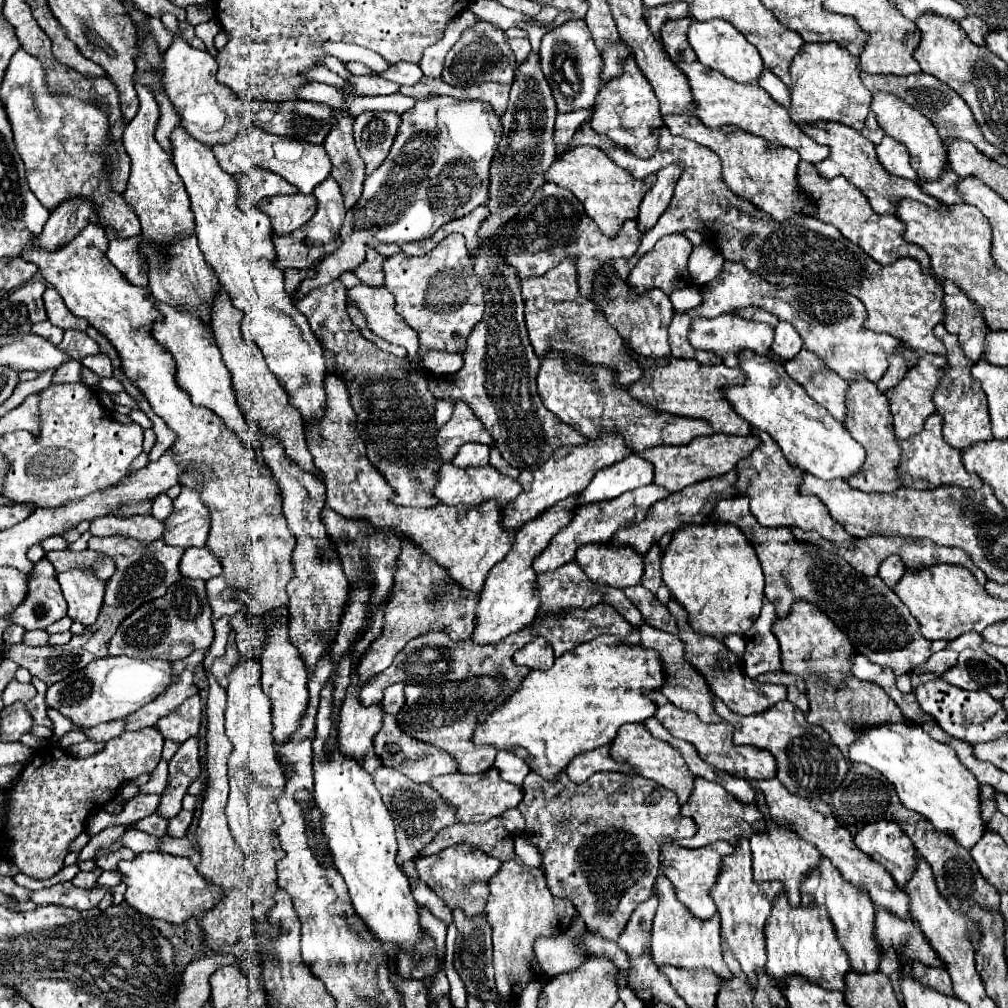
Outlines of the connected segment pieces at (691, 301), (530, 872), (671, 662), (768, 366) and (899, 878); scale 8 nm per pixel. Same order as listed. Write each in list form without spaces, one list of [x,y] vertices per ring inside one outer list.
[[[695,285],[677,289],[672,292],[669,298],[676,313],[684,313],[689,309],[693,309],[702,301],[699,288]]]
[[[505,861],[499,869],[499,873],[487,883],[489,885],[489,899],[487,899],[487,921],[493,927],[493,969],[495,969],[495,987],[497,993],[501,997],[503,1003],[513,1003],[521,989],[527,985],[527,981],[531,981],[539,967],[535,961],[535,953],[533,953],[533,941],[539,935],[561,935],[571,927],[571,921],[575,917],[575,905],[571,905],[571,899],[559,899],[555,895],[551,895],[543,869],[541,867],[529,867],[525,863],[519,861]]]
[[[643,625],[641,627],[641,645],[643,647],[653,647],[661,653],[663,659],[663,667],[667,671],[667,683],[663,683],[661,693],[679,709],[685,711],[695,711],[697,717],[703,723],[721,723],[723,719],[719,719],[719,715],[713,709],[713,693],[707,687],[707,681],[703,681],[703,675],[699,675],[699,671],[695,671],[695,667],[691,667],[691,663],[687,663],[685,659],[685,651],[683,651],[683,641],[677,635],[671,635],[667,631],[655,631],[655,627]]]
[[[743,351],[739,355],[739,367],[747,373],[747,381],[745,385],[729,387],[725,391],[727,401],[747,423],[769,433],[793,467],[821,479],[849,479],[863,471],[863,447],[851,439],[849,431],[835,421],[829,411],[823,411],[823,407],[787,375],[783,365],[753,351]]]
[[[873,821],[865,825],[853,841],[863,853],[875,859],[875,863],[885,867],[899,887],[911,879],[915,871],[915,847],[895,821]]]

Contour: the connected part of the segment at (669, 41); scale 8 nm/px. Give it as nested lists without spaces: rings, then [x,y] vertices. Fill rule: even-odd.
[[[691,17],[669,19],[661,27],[661,41],[675,63],[683,61],[683,29],[689,29]]]

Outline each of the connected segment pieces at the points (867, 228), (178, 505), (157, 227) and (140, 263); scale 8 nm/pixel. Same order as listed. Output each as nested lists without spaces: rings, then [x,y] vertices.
[[[801,161],[799,163],[799,185],[803,191],[807,191],[807,195],[811,195],[817,201],[819,211],[815,217],[821,219],[823,223],[835,225],[851,243],[859,245],[879,265],[891,265],[897,259],[909,257],[909,259],[915,259],[925,273],[931,273],[929,255],[923,251],[923,247],[917,247],[917,245],[905,241],[905,237],[903,237],[905,223],[901,219],[897,219],[895,215],[879,215],[879,213],[871,211],[867,197],[853,183],[847,183],[847,179],[843,179],[843,177],[823,179],[819,175],[819,171],[815,171],[815,165]]]
[[[183,487],[173,505],[173,513],[165,519],[167,529],[163,541],[183,549],[193,545],[205,547],[211,527],[211,515],[207,511],[207,505],[199,499],[199,489]]]
[[[135,83],[135,89],[139,95],[139,111],[123,133],[123,145],[131,157],[131,177],[125,189],[125,199],[141,221],[143,237],[163,245],[169,243],[175,235],[193,231],[195,221],[185,185],[171,161],[171,155],[155,139],[155,127],[159,123],[159,103],[155,101],[155,91],[141,83]]]
[[[141,237],[131,239],[115,239],[107,247],[107,259],[119,269],[119,273],[137,287],[147,287],[147,261],[143,255],[139,255],[139,241]]]

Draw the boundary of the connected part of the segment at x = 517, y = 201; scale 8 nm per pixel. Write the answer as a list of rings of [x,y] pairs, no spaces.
[[[531,51],[529,57],[517,67],[515,81],[511,85],[511,99],[505,115],[501,117],[503,135],[499,147],[495,151],[495,159],[489,171],[489,201],[485,203],[489,215],[479,227],[479,235],[483,239],[487,235],[495,235],[507,225],[507,219],[517,215],[519,207],[545,185],[545,171],[557,159],[555,143],[553,143],[553,123],[557,117],[557,107],[551,95],[551,87],[541,71],[539,53]]]

